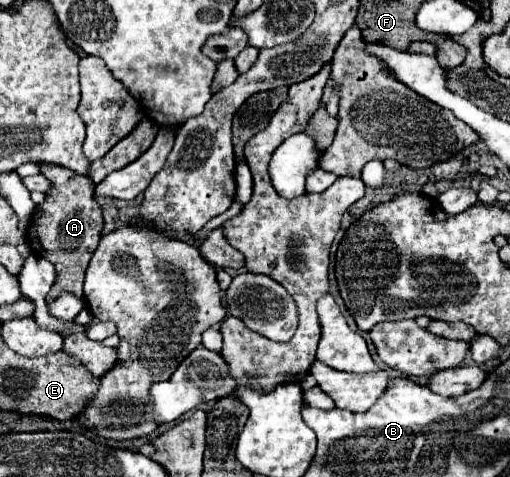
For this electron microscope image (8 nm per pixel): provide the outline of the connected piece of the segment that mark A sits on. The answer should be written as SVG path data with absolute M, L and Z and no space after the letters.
M43 162L37 166L41 174L51 182L51 188L49 192L45 192L45 202L37 206L31 216L27 238L31 238L29 246L33 254L47 258L57 270L57 280L47 296L47 302L57 298L57 294L61 294L63 290L69 290L77 294L77 298L83 298L83 276L93 252L99 246L99 238L103 230L101 206L93 198L95 184L91 182L91 178L73 174L63 166L43 164Z

